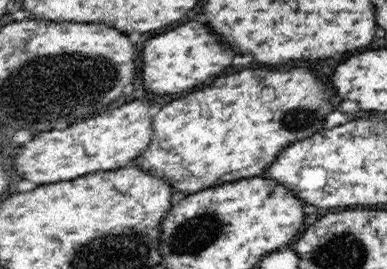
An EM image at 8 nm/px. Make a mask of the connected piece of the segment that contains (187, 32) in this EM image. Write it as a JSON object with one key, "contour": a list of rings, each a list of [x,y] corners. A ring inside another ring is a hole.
{"contour":[[[197,22],[183,24],[175,30],[169,30],[161,36],[155,36],[143,46],[143,80],[155,94],[177,94],[187,92],[221,72],[221,68],[231,66],[235,52],[227,52],[211,32],[207,34]],[[209,44],[209,46],[203,46]],[[199,68],[199,72],[197,72]]]}

